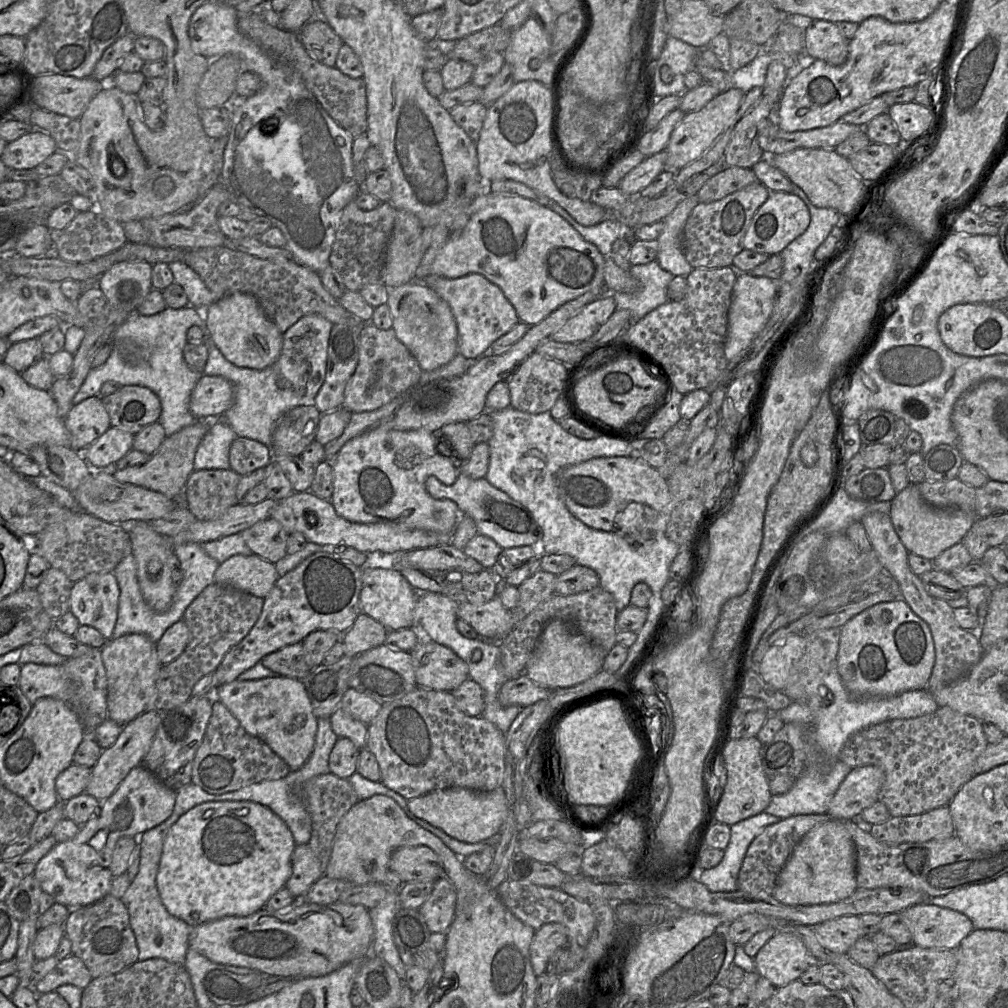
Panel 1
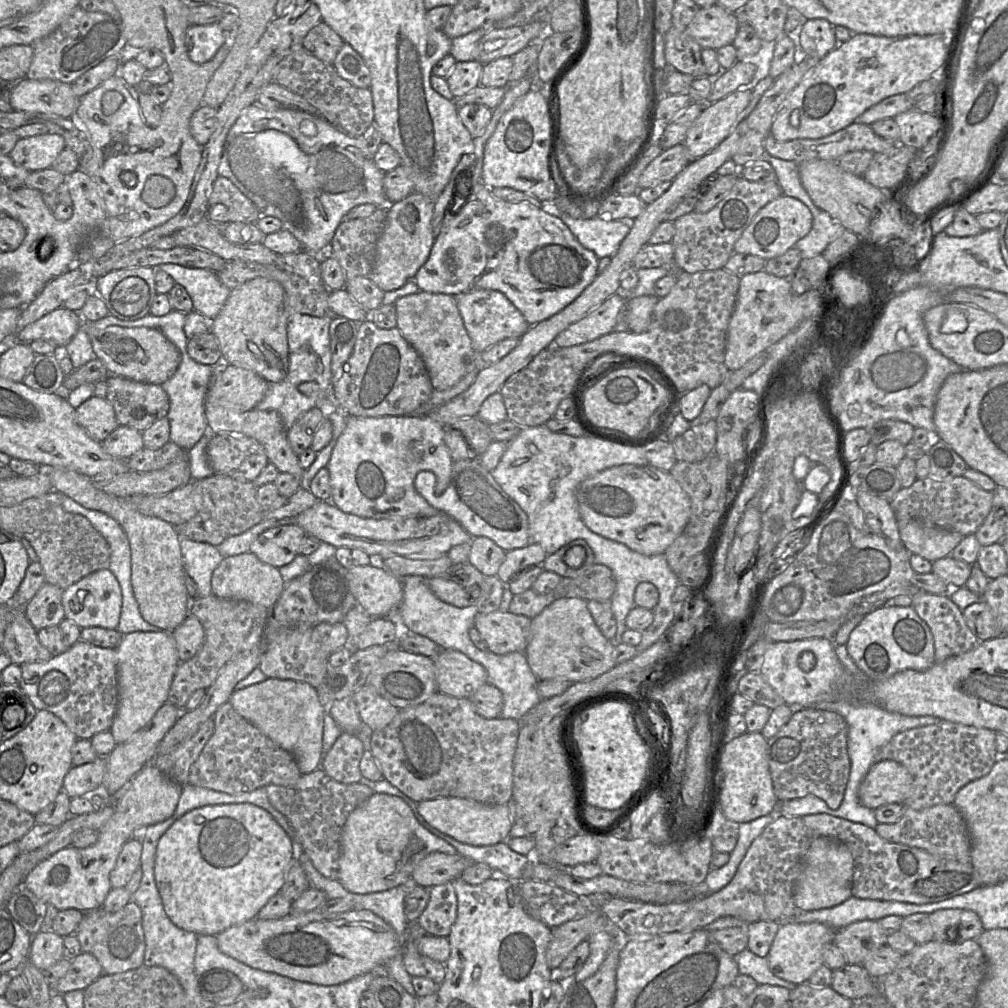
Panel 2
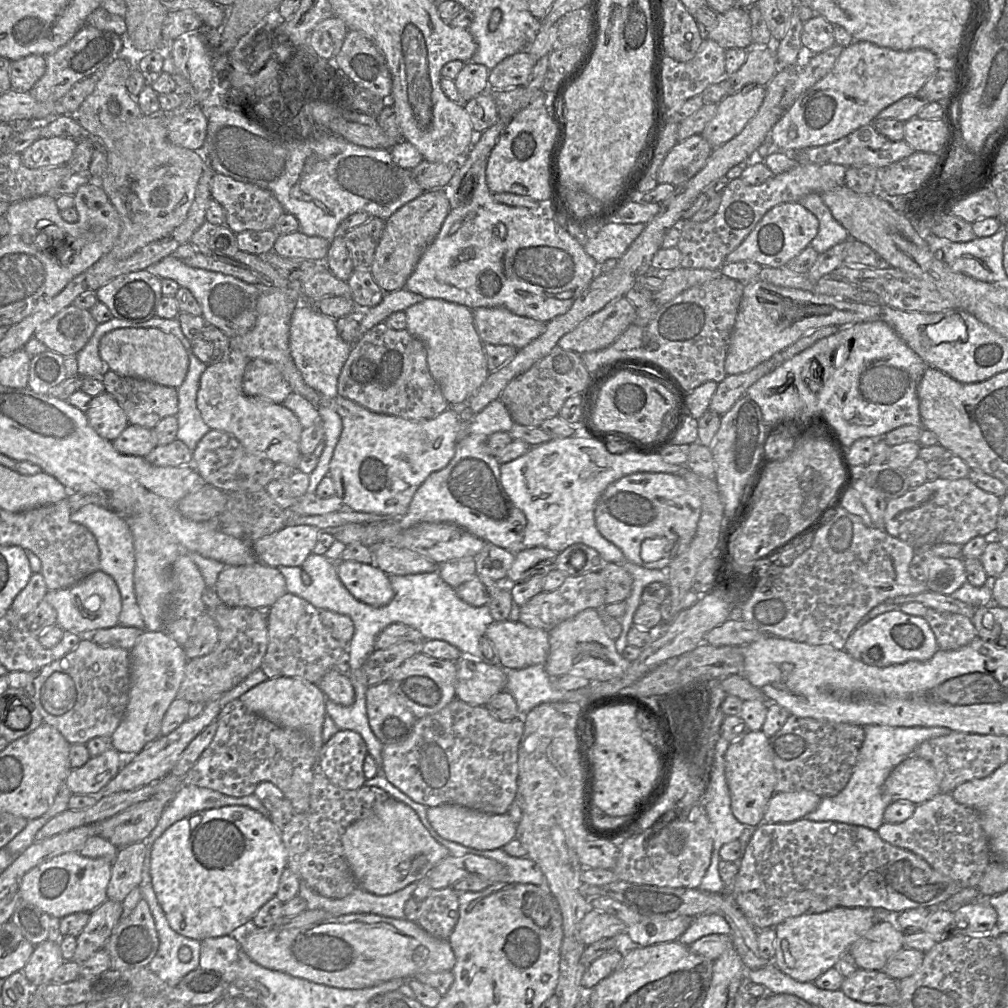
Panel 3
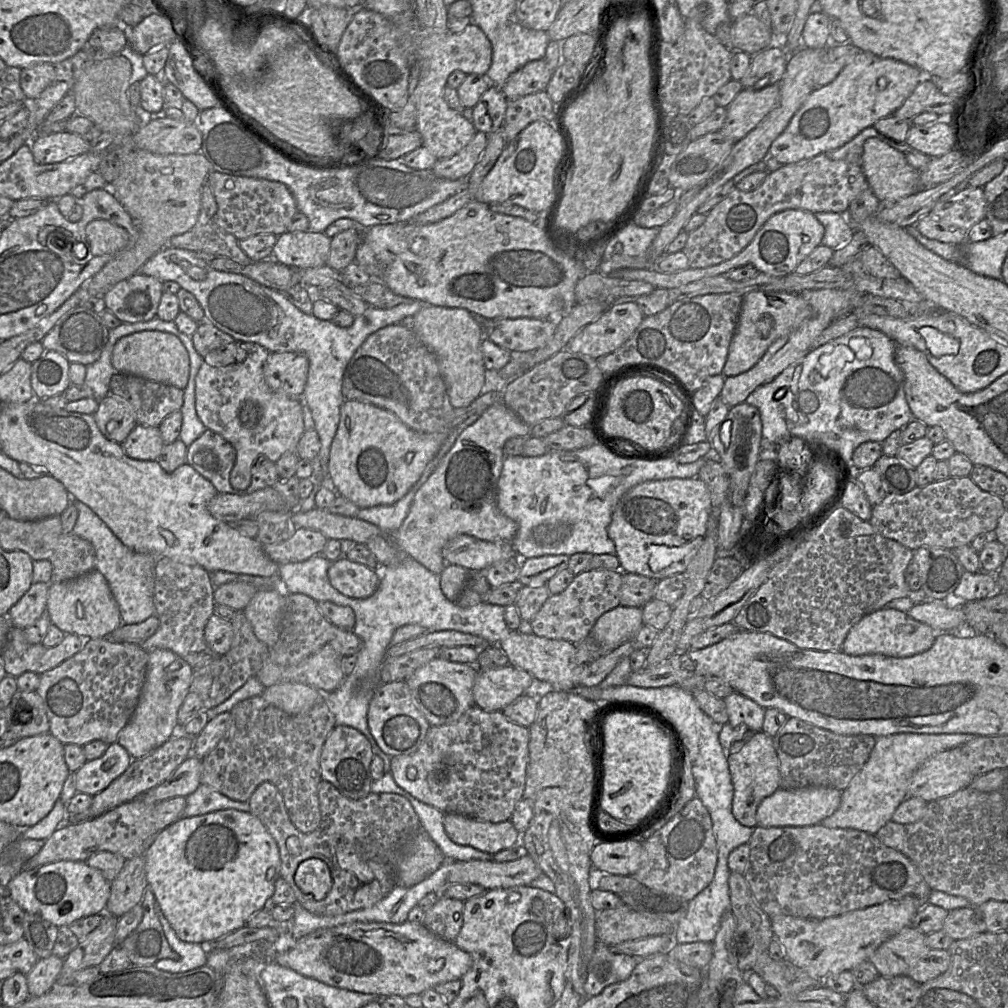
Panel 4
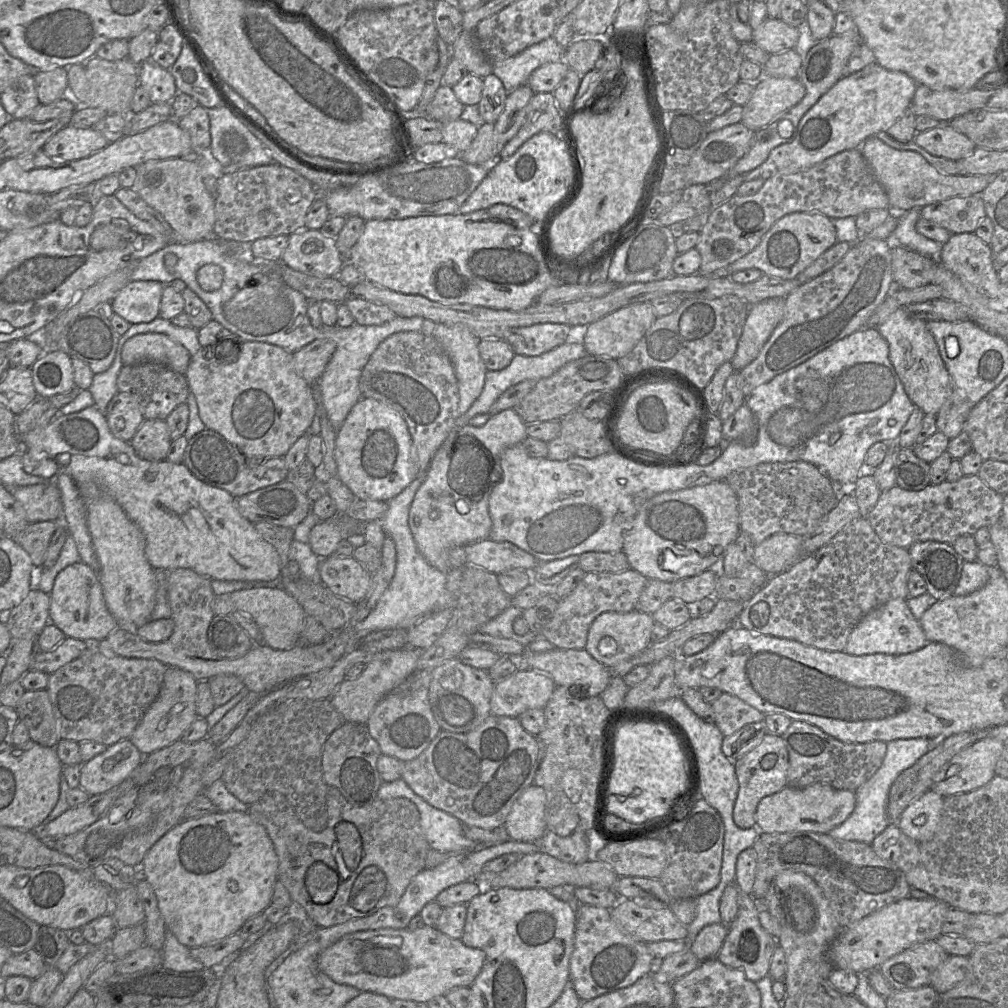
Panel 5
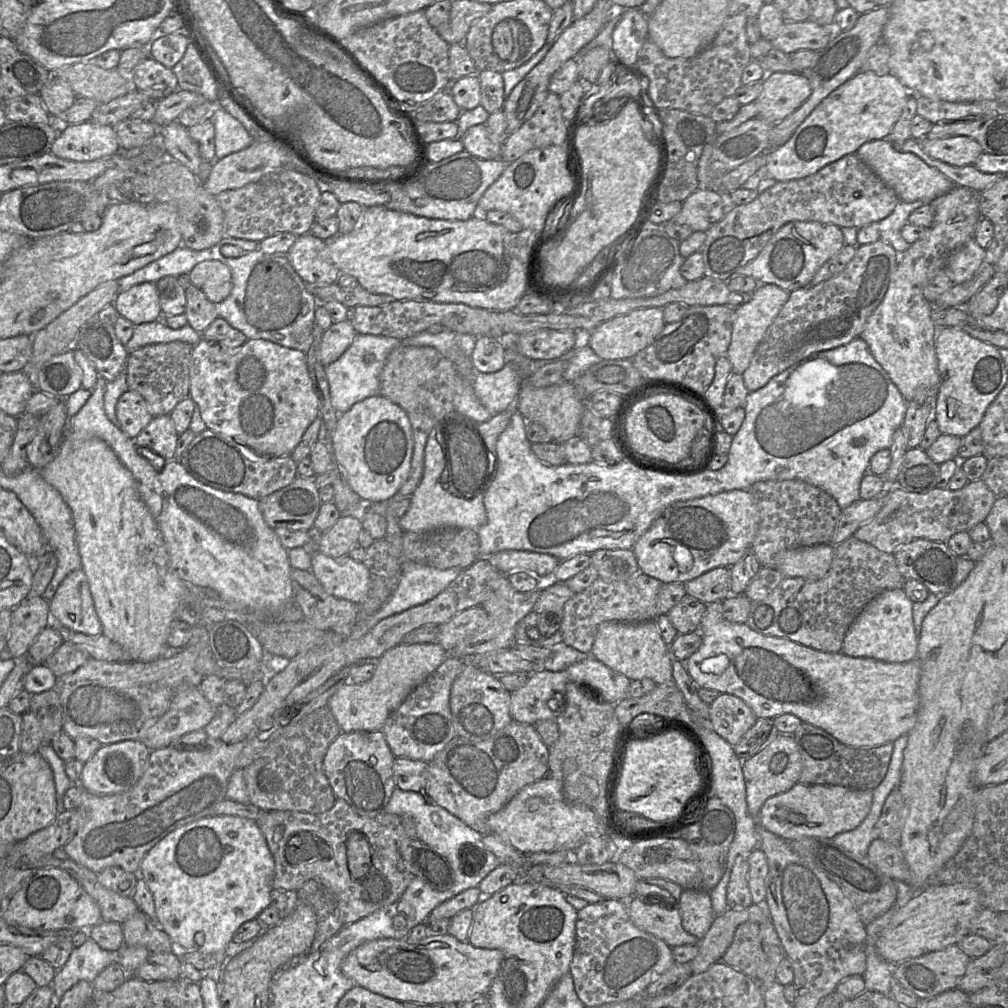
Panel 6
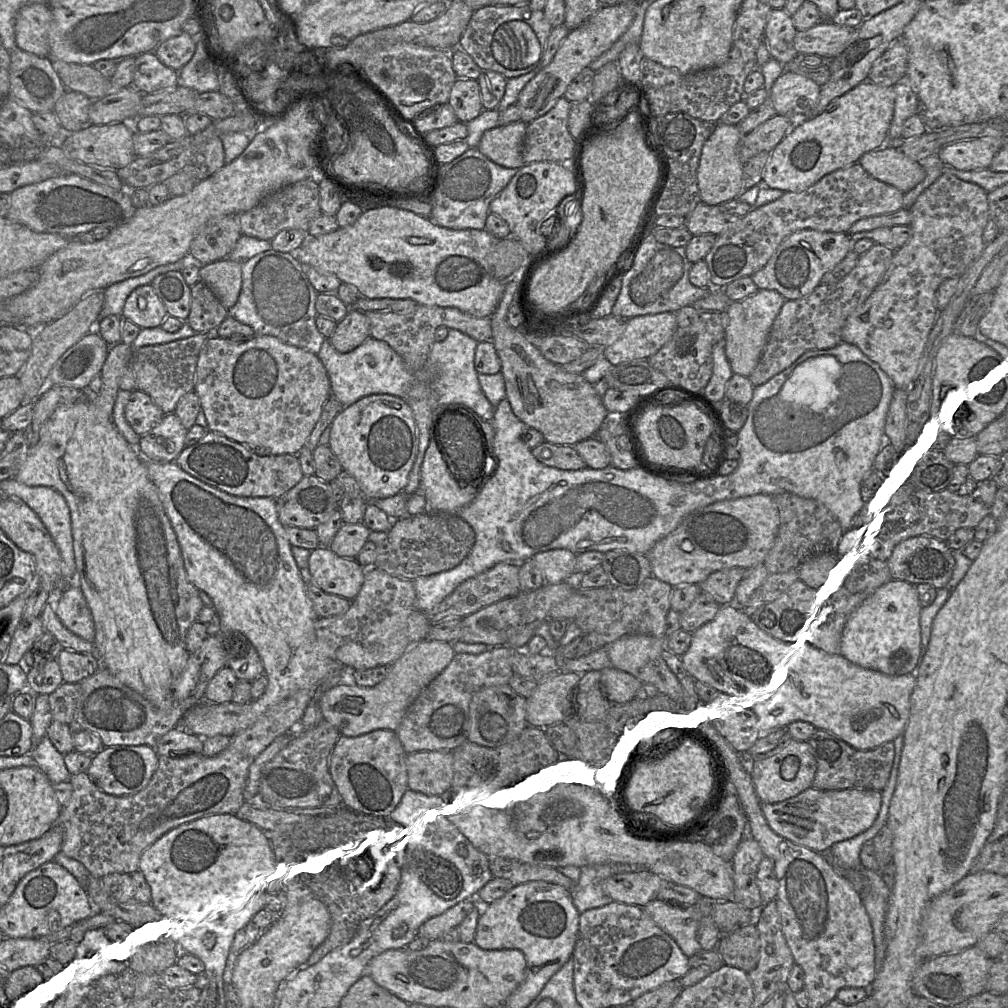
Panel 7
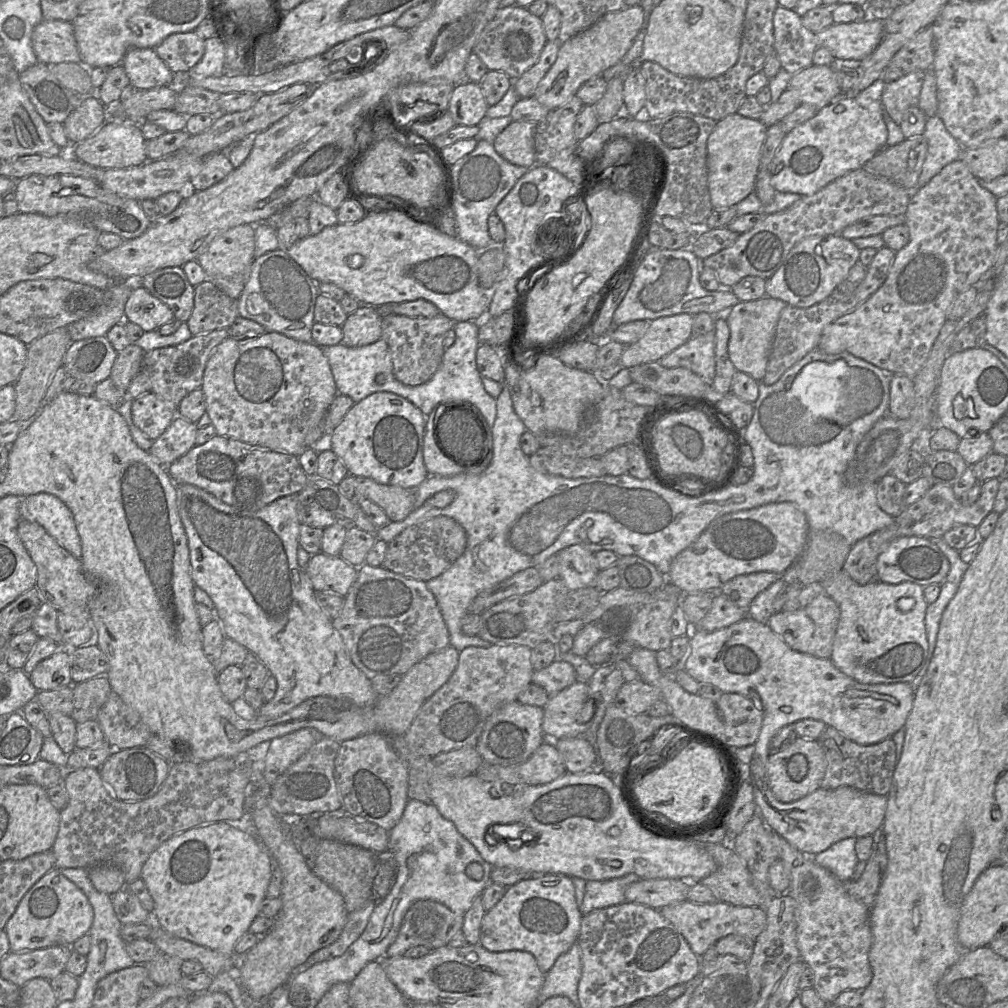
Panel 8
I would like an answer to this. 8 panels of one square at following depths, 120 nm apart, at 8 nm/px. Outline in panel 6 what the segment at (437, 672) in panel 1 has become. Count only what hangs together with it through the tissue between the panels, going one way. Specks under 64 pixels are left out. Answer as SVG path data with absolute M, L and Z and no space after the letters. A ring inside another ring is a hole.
M537 668L522 688L510 693L512 720L532 726L542 720L555 721L560 716L556 693L564 696L568 682L566 671Z

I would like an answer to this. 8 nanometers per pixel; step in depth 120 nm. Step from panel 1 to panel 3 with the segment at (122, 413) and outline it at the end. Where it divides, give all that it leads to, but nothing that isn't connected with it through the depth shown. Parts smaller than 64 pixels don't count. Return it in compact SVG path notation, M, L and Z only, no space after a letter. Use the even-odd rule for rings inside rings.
M106 370L102 376L105 392L113 396L123 409L129 424L152 429L167 416L175 416L178 411L177 389L163 386L148 380L123 377Z

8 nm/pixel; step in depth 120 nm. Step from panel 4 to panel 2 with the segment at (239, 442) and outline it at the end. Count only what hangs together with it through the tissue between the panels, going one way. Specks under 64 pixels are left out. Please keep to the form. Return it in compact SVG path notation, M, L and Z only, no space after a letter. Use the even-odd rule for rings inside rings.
M205 400L205 417L208 430L212 434L245 435L258 441L265 449L268 460L275 465L279 472L289 473L302 481L304 469L300 466L298 455L292 450L284 422L275 410L259 410L257 408L240 412L225 407L212 405Z

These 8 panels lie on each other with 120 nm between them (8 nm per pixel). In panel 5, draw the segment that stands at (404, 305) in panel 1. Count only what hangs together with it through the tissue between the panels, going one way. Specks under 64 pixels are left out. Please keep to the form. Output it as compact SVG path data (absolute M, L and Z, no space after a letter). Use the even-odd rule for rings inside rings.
M435 323L432 337L445 350L458 380L460 415L483 390L487 369L479 355L479 339L463 324Z

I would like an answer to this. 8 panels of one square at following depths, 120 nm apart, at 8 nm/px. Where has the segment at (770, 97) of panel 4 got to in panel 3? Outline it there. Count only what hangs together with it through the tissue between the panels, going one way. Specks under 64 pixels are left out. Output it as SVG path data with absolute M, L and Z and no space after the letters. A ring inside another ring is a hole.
M765 86L728 95L717 104L717 112L700 135L716 149L739 135L757 114L766 94Z

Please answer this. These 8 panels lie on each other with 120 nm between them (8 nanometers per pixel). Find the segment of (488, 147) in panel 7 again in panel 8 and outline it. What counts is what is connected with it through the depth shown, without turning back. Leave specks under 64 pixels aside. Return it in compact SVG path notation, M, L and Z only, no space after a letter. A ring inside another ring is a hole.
M511 122L493 141L495 151L507 162L535 166L534 134L537 123Z

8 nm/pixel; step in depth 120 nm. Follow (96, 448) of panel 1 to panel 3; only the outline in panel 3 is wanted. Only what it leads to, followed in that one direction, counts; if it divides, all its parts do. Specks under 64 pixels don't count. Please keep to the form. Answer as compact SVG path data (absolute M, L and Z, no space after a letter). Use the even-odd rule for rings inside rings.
M129 424L111 443L123 455L141 457L145 457L157 446L151 429L133 424Z

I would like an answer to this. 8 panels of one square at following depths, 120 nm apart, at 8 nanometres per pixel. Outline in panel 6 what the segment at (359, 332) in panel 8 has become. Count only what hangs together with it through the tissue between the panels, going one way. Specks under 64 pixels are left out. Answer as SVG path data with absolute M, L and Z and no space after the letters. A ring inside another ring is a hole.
M350 319L332 326L323 333L318 360L326 367L339 359L355 339L356 332Z

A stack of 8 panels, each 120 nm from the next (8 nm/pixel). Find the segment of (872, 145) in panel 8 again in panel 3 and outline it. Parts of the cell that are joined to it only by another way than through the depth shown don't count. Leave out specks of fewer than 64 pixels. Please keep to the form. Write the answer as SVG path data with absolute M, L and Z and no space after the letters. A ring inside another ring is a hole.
M854 40L849 46L843 47L833 69L804 91L783 113L771 130L772 140L783 150L816 147L833 143L862 126L873 124L882 110L919 91L938 69L937 60L933 52L924 48L901 51L881 47L868 41Z

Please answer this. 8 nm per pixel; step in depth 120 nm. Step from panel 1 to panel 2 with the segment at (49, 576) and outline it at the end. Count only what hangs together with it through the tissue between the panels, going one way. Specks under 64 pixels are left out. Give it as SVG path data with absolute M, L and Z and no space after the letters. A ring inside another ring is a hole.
M45 582L29 603L23 607L35 630L58 626L65 618L61 588Z

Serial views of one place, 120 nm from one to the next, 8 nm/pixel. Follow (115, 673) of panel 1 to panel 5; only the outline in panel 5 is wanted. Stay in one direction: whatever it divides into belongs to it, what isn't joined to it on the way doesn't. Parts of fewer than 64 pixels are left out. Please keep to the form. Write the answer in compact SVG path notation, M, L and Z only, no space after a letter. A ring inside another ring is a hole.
M171 666L167 668L159 695L129 738L144 756L179 740L184 731L198 718L196 713L198 682L185 670Z

